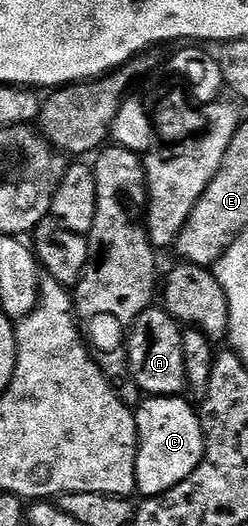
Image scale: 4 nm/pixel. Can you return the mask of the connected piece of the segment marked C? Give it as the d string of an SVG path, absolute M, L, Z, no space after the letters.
M147 396L140 401L134 411L137 432L139 433L139 451L137 452L137 476L135 484L138 493L144 499L156 498L181 484L203 463L203 454L207 451L207 435L203 428L200 411L195 410L183 396Z

